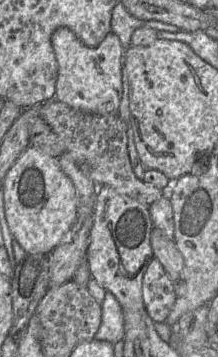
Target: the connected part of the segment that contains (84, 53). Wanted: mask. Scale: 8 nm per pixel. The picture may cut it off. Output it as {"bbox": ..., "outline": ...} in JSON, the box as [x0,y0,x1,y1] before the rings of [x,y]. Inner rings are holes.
{"bbox":[51,27,125,115],"outline":[[[59,27],[51,35],[51,44],[58,66],[55,99],[96,115],[118,114],[125,52],[119,37],[111,31],[98,46],[88,47],[70,29]]]}

